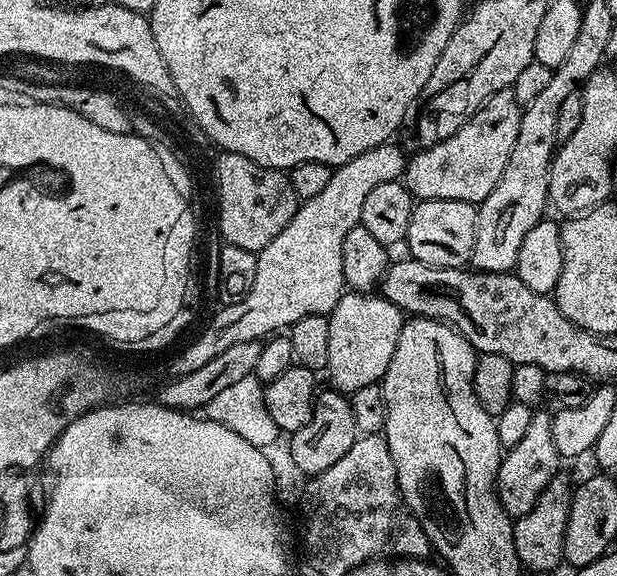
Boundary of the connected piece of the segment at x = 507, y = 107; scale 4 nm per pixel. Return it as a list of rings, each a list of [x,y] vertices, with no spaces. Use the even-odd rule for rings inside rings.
[[[512,89],[495,92],[447,140],[434,146],[418,149],[417,155],[410,157],[405,164],[403,181],[414,199],[459,200],[479,204],[499,184],[507,160],[511,160],[511,148],[519,137],[519,120],[522,103],[518,102]]]

